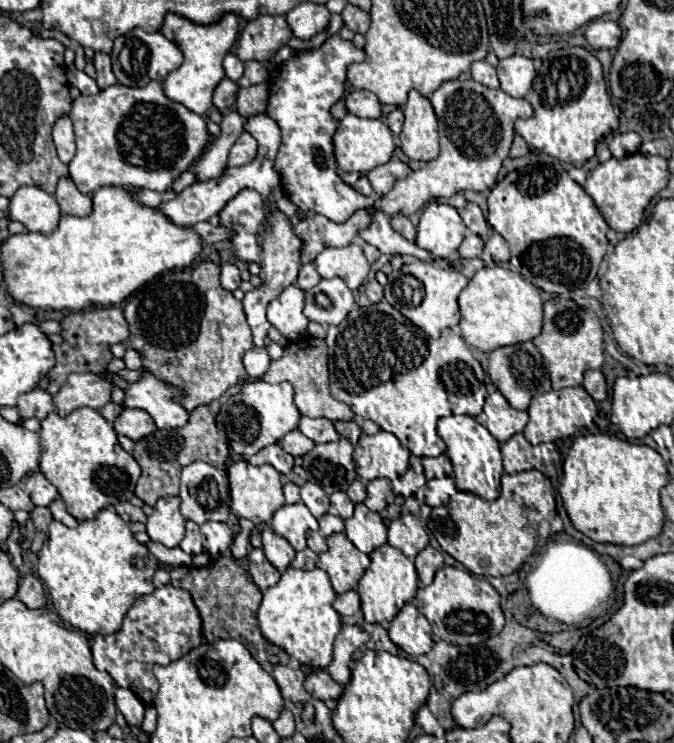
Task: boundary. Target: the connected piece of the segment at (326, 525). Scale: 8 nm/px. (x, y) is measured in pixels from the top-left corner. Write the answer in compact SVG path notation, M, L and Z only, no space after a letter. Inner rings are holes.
M330 513L320 517L318 523L320 523L320 533L324 537L330 537L332 533L342 533L344 531L344 521L340 517L336 517L336 515L330 515Z

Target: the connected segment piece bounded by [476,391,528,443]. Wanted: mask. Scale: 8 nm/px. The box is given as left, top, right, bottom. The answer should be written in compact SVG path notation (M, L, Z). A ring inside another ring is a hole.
M494 391L486 397L486 405L476 421L484 425L496 437L496 441L504 443L512 435L524 431L528 423L528 413L514 409L500 391Z

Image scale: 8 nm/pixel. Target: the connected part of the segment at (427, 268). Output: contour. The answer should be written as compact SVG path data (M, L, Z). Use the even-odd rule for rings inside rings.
M414 261L410 265L404 265L400 269L400 275L396 279L390 277L388 285L384 287L384 299L394 305L404 317L408 317L414 325L418 325L422 331L426 331L430 337L438 339L440 331L446 327L456 327L460 321L460 307L458 307L458 295L460 291L468 285L468 277L464 277L460 271L456 269L442 269L438 265L430 265L430 263L422 263L422 261ZM404 281L412 287L412 299L408 301L404 297L402 285Z

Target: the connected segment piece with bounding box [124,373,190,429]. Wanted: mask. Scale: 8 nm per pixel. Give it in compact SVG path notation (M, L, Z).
M144 373L144 377L136 383L132 383L128 389L126 389L126 401L124 401L124 407L138 407L138 409L144 409L152 415L154 423L158 429L180 429L188 423L188 417L190 413L184 409L182 403L178 403L174 397L176 397L178 389L168 385L168 383L162 383L160 379L152 377L150 373Z

